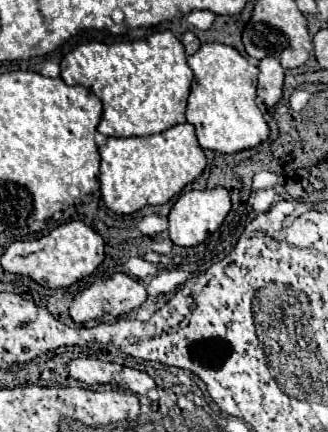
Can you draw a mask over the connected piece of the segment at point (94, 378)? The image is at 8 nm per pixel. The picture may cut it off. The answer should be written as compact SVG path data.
M73 358L69 362L69 374L83 384L107 384L111 382L111 364L99 358Z

